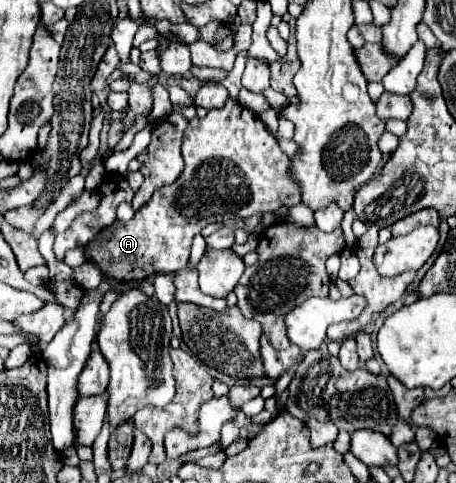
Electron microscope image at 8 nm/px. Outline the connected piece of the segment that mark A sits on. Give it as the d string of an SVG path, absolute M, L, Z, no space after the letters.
M227 97L221 109L209 109L203 119L189 121L183 131L181 155L185 169L171 185L157 189L151 199L139 207L135 217L127 223L115 219L97 237L85 245L85 257L93 263L105 279L117 281L141 281L157 273L175 273L187 267L191 255L191 241L209 223L231 223L235 217L251 217L273 213L279 207L291 207L299 203L297 185L289 181L289 157L281 151L275 137L269 135L261 119L245 109L239 101Z

